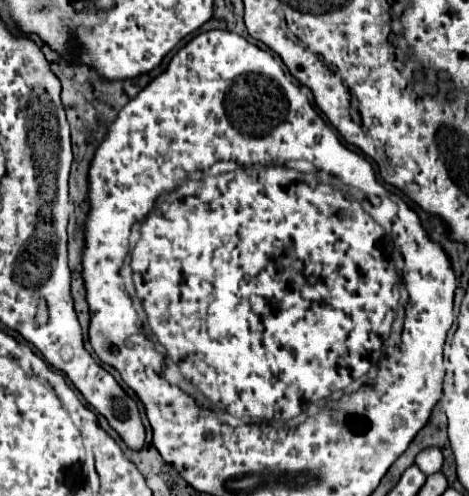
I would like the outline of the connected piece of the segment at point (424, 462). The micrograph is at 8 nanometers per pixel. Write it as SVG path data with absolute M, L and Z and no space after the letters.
M429 447L429 449L423 449L417 457L415 457L415 463L421 467L423 473L431 475L435 471L441 469L443 465L443 453L439 447Z

